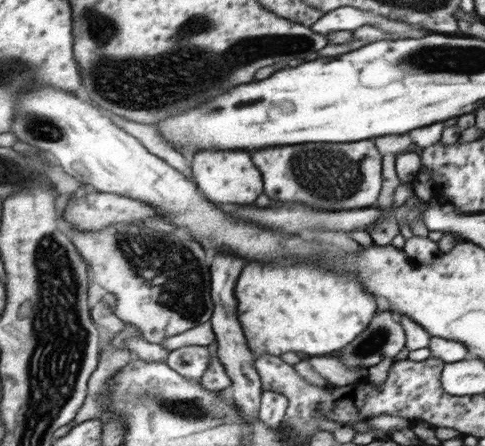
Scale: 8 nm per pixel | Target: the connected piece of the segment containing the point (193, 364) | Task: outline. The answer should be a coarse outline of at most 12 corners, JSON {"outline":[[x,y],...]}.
{"outline":[[206,346],[169,351],[165,362],[181,377],[198,380],[207,369]]}

